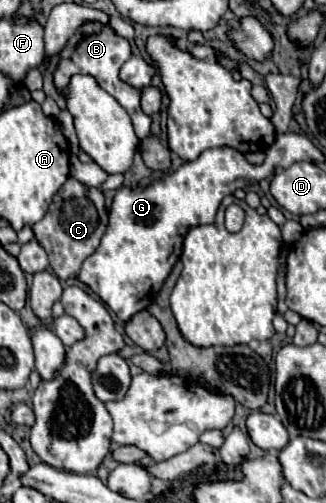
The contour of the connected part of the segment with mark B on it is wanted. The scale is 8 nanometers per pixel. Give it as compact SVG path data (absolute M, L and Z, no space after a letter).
M87 21L75 31L75 35L59 51L59 63L53 73L53 83L55 83L57 91L63 97L67 97L69 81L73 75L91 75L101 89L105 89L109 95L113 95L121 103L121 107L129 113L129 117L133 121L137 137L145 139L151 131L151 115L147 115L141 109L141 89L135 89L133 85L121 81L121 77L119 77L119 71L129 57L131 57L131 43L125 37L117 35L109 25L103 25L97 21Z

